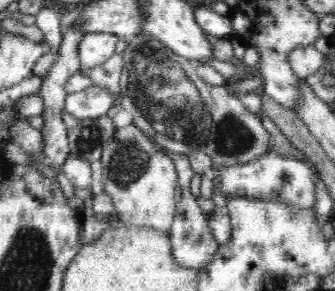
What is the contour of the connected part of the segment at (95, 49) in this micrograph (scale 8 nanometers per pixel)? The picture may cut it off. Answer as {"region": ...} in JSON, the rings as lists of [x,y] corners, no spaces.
{"region":[[[103,32],[86,34],[79,46],[81,69],[91,69],[101,66],[116,54],[116,44],[119,37]]]}

